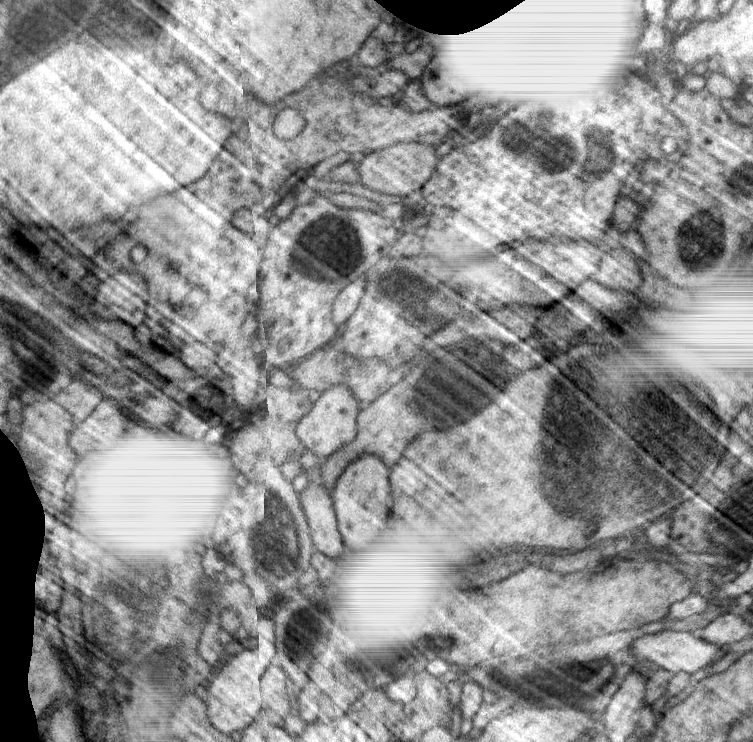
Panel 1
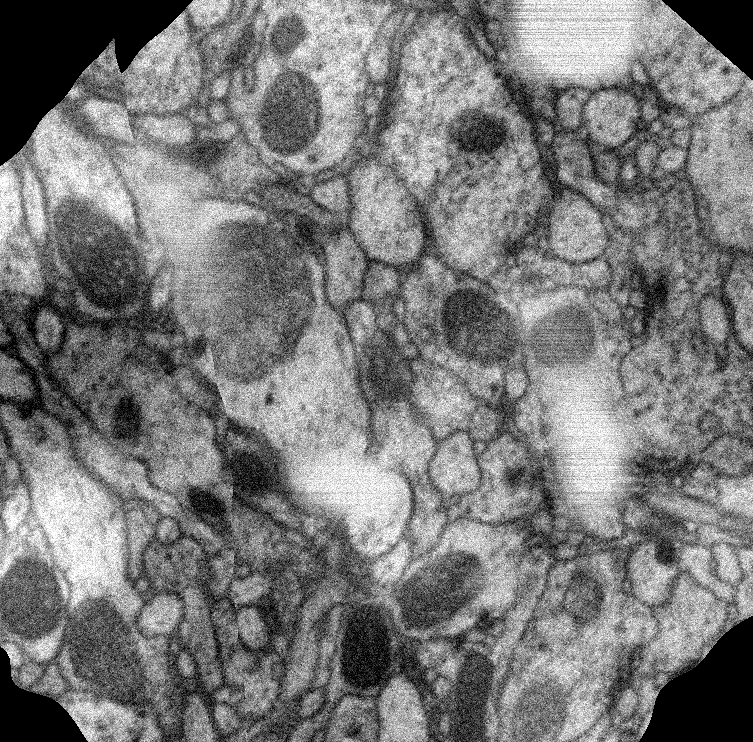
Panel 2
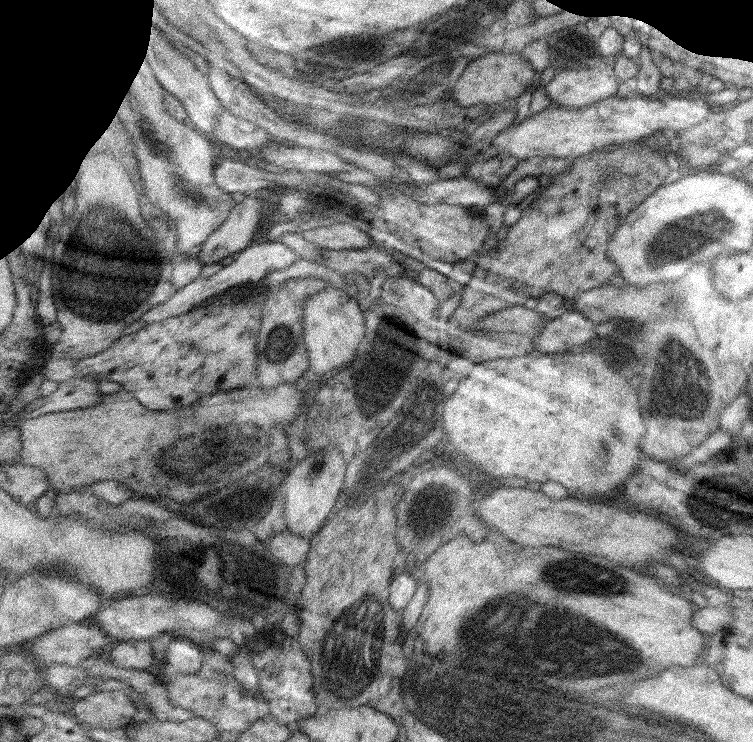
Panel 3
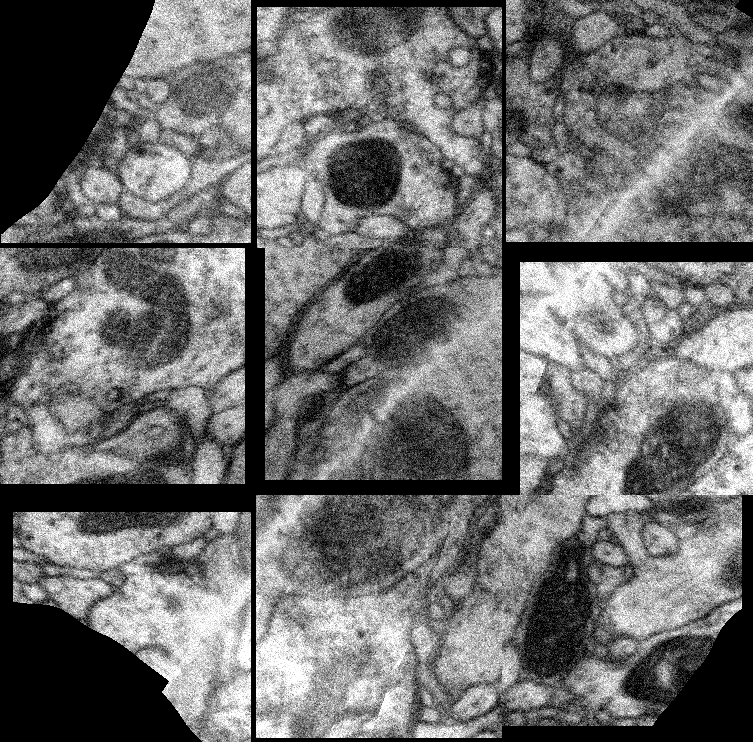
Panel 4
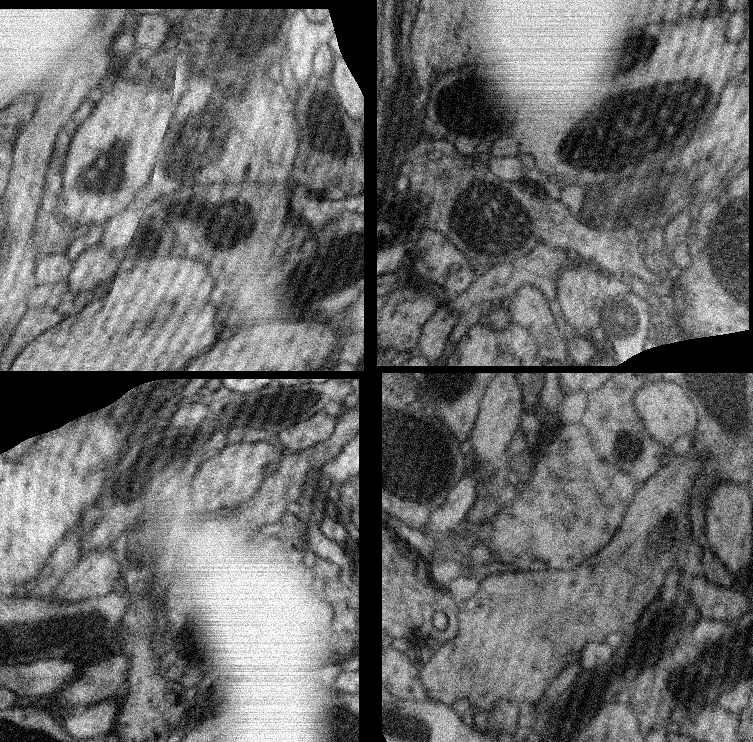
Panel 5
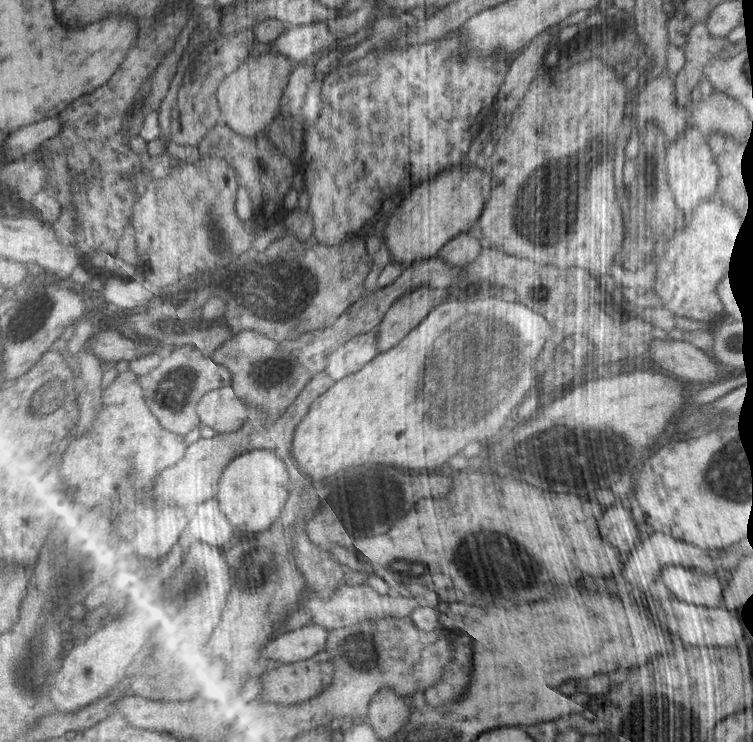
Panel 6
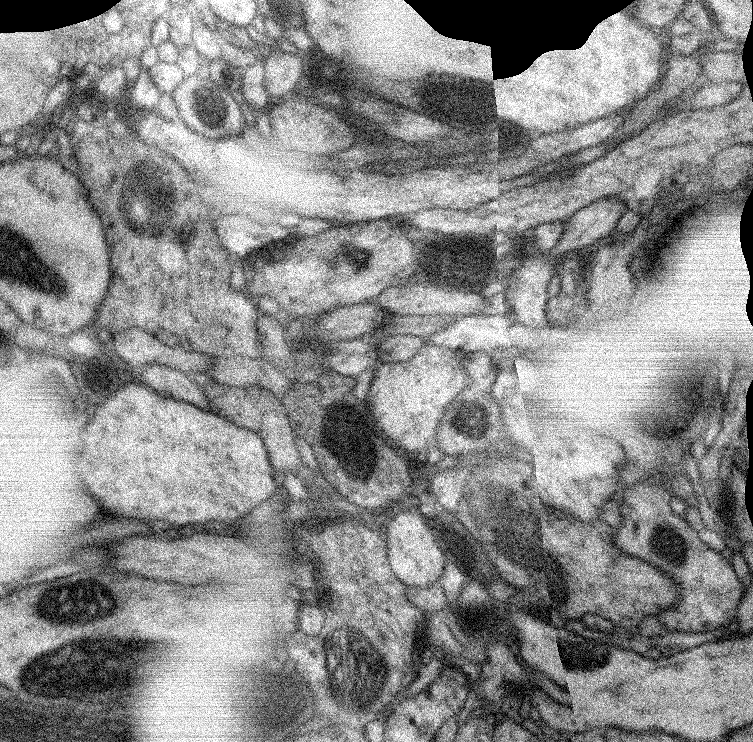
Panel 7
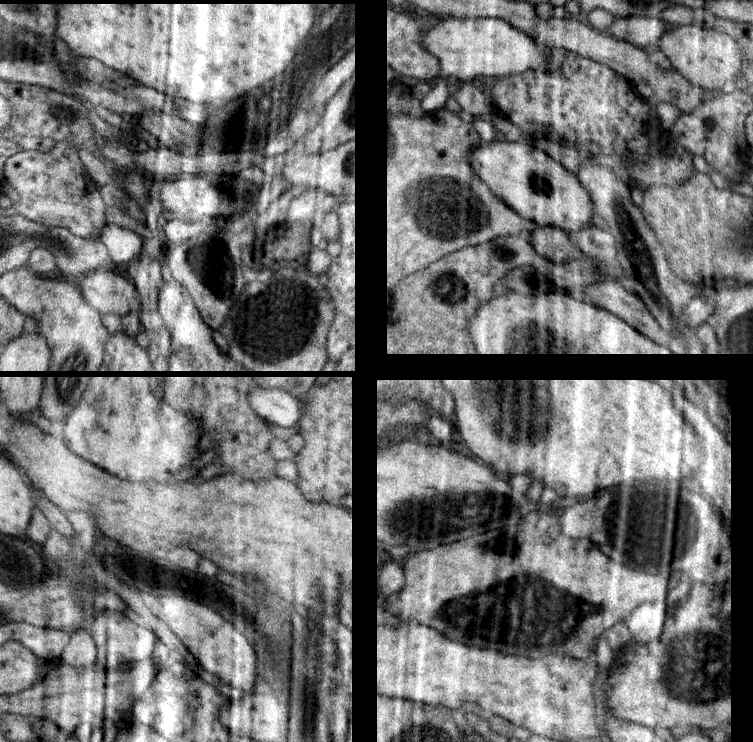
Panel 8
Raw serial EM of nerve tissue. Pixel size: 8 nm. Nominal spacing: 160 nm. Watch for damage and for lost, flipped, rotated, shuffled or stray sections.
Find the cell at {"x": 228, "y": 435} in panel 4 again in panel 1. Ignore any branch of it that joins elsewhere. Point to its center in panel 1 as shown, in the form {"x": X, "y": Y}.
{"x": 620, "y": 270}

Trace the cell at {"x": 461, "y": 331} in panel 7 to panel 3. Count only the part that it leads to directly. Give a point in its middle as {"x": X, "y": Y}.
{"x": 254, "y": 264}

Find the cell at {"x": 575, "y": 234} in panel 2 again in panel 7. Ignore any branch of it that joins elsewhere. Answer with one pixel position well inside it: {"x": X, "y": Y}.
{"x": 302, "y": 126}

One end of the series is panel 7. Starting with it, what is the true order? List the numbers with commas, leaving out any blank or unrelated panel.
7, 3, 5, 8, 6, 2, 1, 4

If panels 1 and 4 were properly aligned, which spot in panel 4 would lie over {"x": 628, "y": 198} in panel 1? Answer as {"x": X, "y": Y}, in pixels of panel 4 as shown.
{"x": 157, "y": 400}

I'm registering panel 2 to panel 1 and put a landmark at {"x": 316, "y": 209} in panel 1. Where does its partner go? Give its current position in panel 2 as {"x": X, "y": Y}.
{"x": 602, "y": 317}

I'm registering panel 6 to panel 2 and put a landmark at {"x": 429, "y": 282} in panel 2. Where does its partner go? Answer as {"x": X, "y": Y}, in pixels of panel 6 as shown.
{"x": 348, "y": 275}

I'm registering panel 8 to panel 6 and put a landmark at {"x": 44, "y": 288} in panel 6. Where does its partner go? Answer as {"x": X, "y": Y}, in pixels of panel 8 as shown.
{"x": 210, "y": 251}

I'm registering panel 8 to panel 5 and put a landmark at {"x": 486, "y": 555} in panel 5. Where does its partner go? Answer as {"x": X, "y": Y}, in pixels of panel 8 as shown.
{"x": 234, "y": 436}

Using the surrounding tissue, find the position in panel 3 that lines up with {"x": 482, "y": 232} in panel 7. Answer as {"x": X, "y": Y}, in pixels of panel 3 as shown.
{"x": 314, "y": 174}

